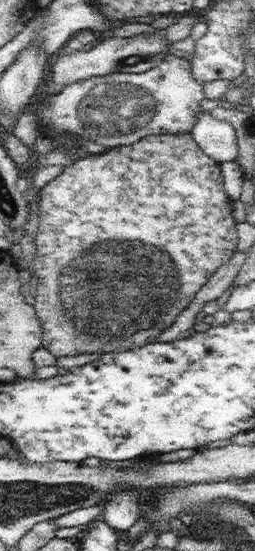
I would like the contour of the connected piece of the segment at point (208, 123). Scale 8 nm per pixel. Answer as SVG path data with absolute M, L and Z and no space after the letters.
M205 113L200 115L190 133L198 146L218 164L236 160L239 153L237 136L228 121L217 120Z

